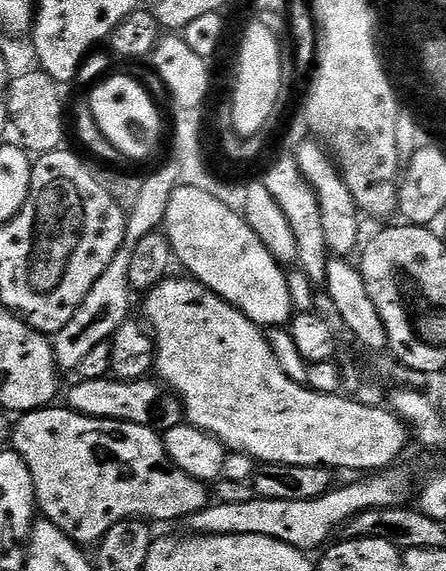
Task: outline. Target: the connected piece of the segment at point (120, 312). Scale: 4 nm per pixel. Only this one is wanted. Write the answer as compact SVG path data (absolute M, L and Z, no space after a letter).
M128 220L123 245L120 246L118 253L114 255L110 265L106 267L106 272L102 273L102 276L98 277L98 281L91 286L90 293L83 299L82 305L78 307L78 312L74 313L69 324L64 325L53 336L55 359L61 370L74 371L95 346L111 340L113 333L131 316L130 264L134 251L146 234L145 228L136 227L135 220Z

